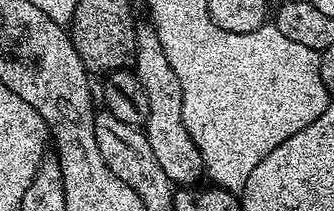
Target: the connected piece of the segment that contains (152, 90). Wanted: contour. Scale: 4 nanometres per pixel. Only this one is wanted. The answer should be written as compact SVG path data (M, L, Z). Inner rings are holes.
M152 25L138 26L135 53L132 66L147 93L147 121L143 130L151 150L174 185L200 184L205 166L195 141L191 141L191 133L187 133L187 125L183 125L183 89L179 89L179 77L175 77L175 69L171 69L171 61L167 61L167 53L163 53L163 45L159 45Z

